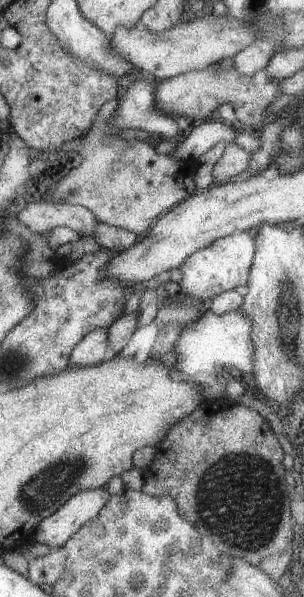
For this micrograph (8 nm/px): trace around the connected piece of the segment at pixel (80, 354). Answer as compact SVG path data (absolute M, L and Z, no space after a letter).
M96 328L75 346L70 352L67 366L98 365L105 354L107 329Z

